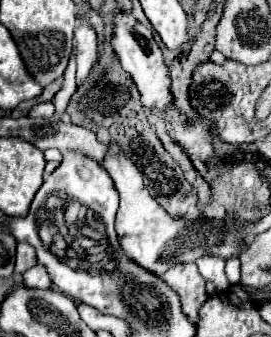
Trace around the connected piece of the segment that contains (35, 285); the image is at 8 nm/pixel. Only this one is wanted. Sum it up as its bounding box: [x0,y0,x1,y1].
[23,265,51,289]

